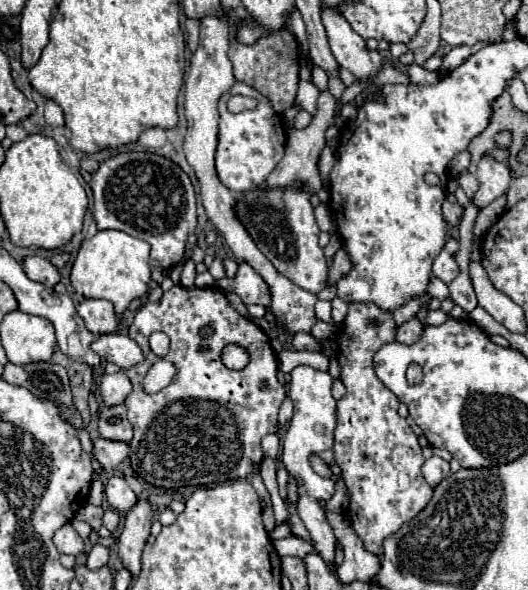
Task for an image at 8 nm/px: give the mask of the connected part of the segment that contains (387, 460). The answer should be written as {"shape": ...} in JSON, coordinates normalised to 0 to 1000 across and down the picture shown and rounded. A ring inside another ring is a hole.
{"shape":[[[667,512],[648,563],[652,573],[640,573],[640,614],[644,644],[659,664],[640,678],[633,769],[663,841],[663,888],[686,912],[693,932],[723,942],[723,915],[780,881],[814,851],[818,827],[795,800],[803,773],[792,742],[773,715],[754,705],[758,681],[750,668],[716,644],[705,624],[712,593],[746,580],[750,546],[742,532],[720,525],[712,515]]]}

